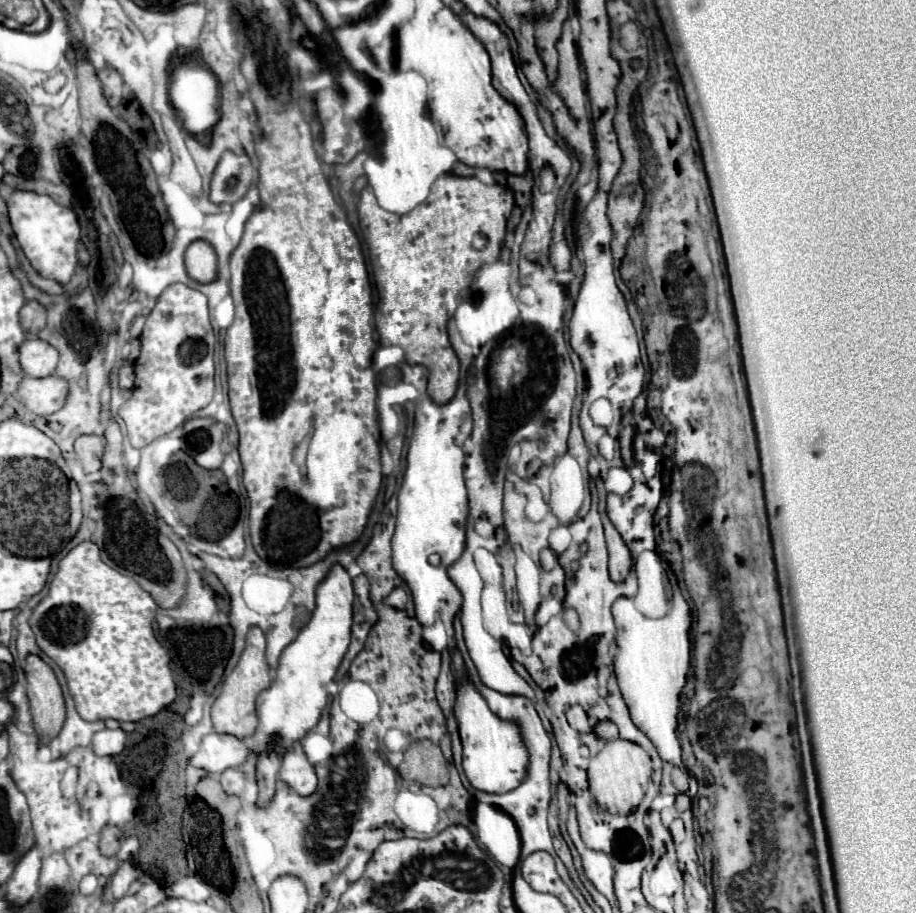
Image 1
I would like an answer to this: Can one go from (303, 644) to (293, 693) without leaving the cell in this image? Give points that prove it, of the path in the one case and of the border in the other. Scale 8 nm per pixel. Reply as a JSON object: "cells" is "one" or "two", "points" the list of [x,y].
{"cells":"one","points":[[303,669]]}

